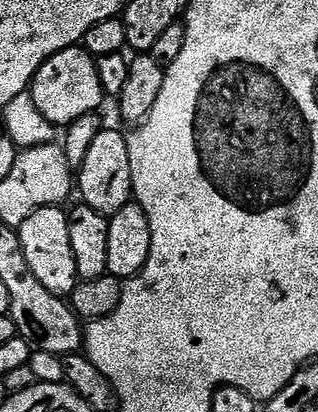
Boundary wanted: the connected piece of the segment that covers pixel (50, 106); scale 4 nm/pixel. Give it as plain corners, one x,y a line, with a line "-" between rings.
72,45
69,49
51,55
51,59
47,59
33,77
31,94
35,107
39,109
43,119
50,121
54,127
67,127
71,123
75,123
75,119
83,119
83,115
98,112
102,108
100,105
101,101
103,102
103,94
96,60
81,45

